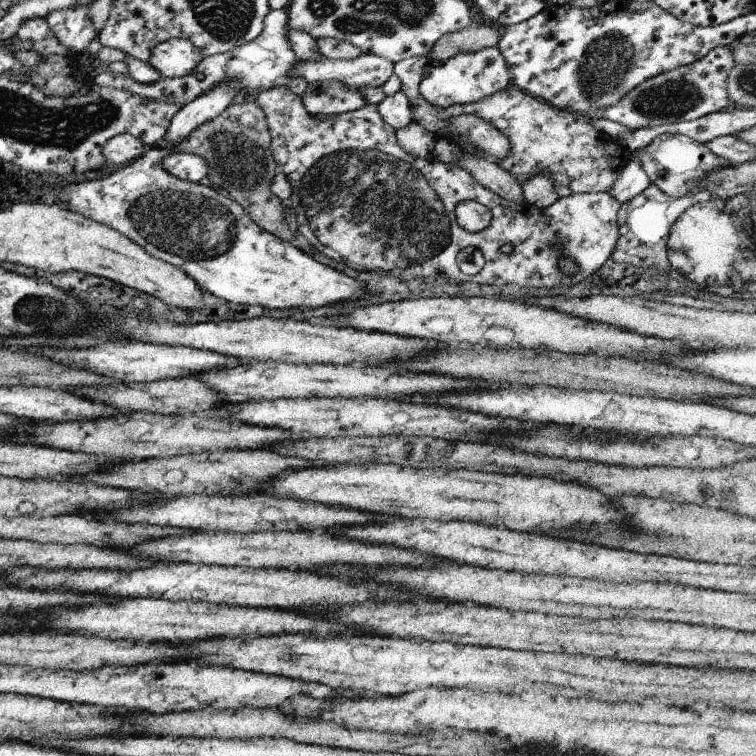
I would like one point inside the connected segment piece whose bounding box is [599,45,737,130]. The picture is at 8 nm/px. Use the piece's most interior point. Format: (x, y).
(698, 89)

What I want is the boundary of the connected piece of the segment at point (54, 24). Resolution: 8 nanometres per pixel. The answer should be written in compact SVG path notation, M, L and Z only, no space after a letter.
M90 6L52 10L45 19L54 38L64 46L70 46L72 51L85 51L88 44L97 39L98 31L90 18Z

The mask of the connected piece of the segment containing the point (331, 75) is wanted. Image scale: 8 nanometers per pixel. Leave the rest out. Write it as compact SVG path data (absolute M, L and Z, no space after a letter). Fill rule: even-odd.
M362 53L354 60L330 60L314 58L294 64L292 78L304 78L307 84L314 82L342 82L348 87L382 88L394 73L394 63L386 58Z

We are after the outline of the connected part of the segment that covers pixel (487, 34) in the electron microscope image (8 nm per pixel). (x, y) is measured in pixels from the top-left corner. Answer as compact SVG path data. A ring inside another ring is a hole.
M472 23L464 30L456 30L438 38L429 50L430 56L432 60L446 60L460 52L478 52L496 47L501 35L502 29L495 24L485 26Z

